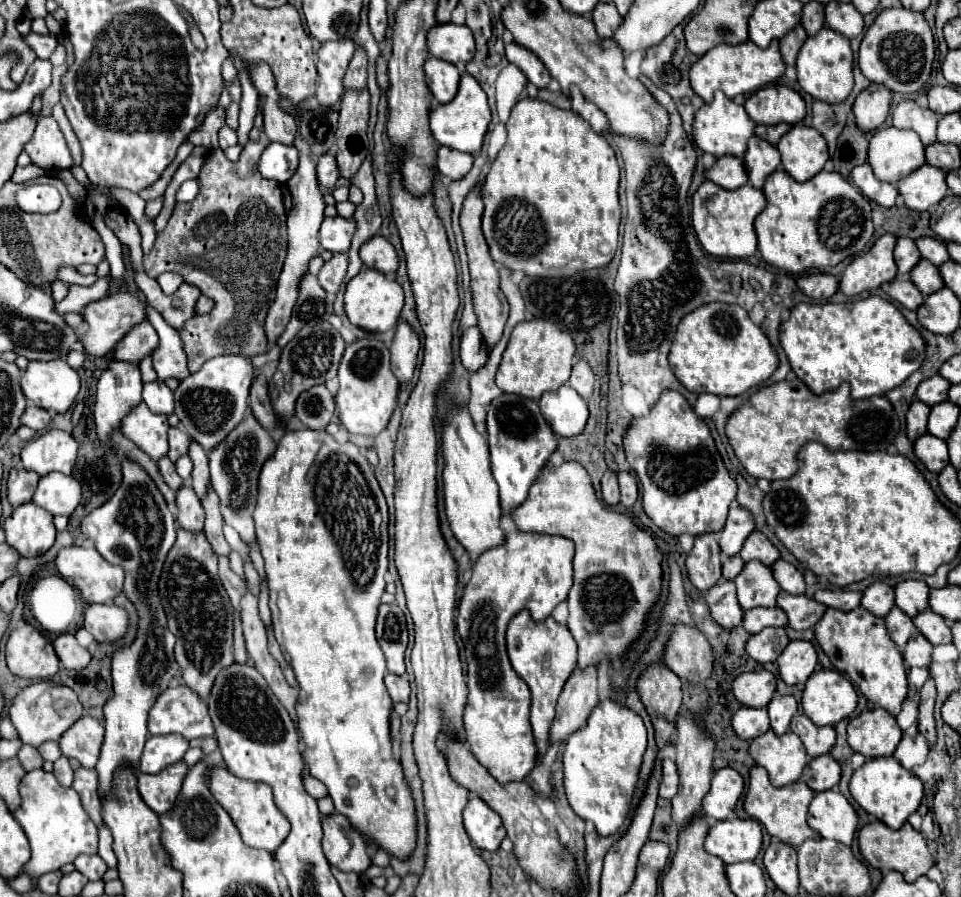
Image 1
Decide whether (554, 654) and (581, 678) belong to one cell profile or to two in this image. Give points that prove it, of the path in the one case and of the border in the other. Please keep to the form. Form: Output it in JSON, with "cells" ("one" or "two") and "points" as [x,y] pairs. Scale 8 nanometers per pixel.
{"cells":"two","points":[[550,743],[550,731],[554,722],[558,697],[568,677],[570,677],[572,671],[577,666]]}

